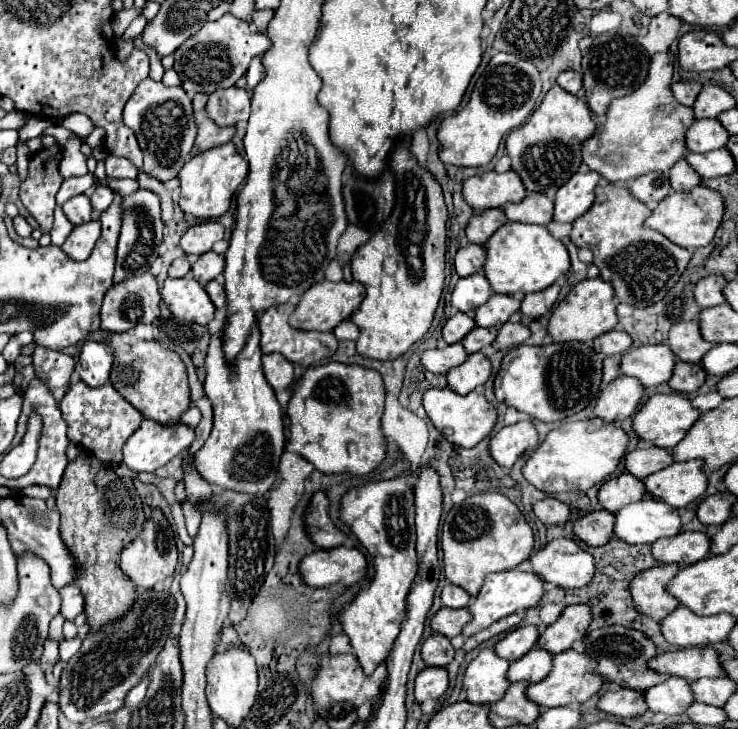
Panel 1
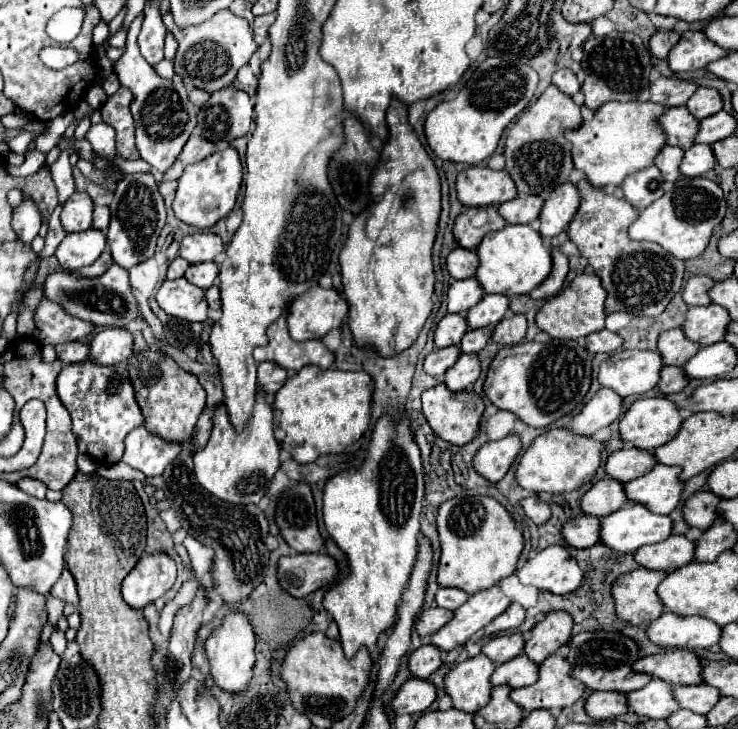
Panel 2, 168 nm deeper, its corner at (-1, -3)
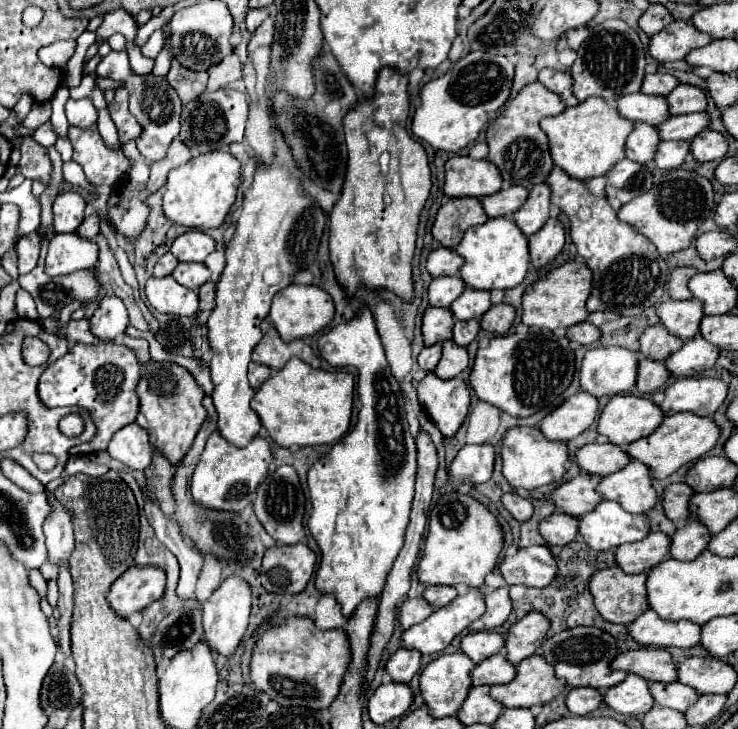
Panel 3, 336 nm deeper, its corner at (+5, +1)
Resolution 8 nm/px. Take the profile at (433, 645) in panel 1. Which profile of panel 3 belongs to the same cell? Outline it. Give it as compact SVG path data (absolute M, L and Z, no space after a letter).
M398 649L394 655L390 655L386 663L386 671L396 683L408 683L416 671L420 669L420 653L418 651L408 651L408 649Z

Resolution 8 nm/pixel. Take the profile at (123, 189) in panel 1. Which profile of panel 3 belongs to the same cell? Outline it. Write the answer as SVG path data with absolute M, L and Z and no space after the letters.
M58 138L55 147L60 153L63 162L69 161L72 159L73 147L68 138Z

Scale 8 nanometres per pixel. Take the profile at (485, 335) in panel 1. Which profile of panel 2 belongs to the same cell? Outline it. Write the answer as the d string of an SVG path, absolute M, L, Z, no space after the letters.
M468 329L468 333L462 337L462 353L480 353L492 337L492 329Z

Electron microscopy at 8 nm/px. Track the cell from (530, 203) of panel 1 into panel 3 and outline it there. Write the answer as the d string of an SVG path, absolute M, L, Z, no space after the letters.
M508 187L502 189L494 195L486 195L480 199L484 213L488 217L510 217L516 209L520 209L524 205L524 201L528 199L528 191L524 187Z

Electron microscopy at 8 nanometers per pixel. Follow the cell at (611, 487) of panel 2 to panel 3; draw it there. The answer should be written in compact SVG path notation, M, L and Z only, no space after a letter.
M580 473L574 479L558 485L552 491L552 503L562 513L580 517L580 515L588 513L590 509L594 509L594 505L598 505L598 501L602 499L602 495L596 493L596 485L600 483L600 479L602 477L598 477L598 475Z

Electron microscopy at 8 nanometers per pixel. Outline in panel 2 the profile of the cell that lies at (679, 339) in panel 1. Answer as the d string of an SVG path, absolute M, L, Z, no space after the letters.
M670 329L660 333L658 337L658 351L662 355L664 365L678 365L684 367L688 359L692 359L702 345L696 345L694 341L688 341L684 337L682 329Z

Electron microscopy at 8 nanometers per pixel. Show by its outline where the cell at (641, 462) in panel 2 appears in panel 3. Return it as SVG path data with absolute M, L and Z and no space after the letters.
M588 443L582 445L576 451L576 463L580 467L580 471L590 473L590 475L608 475L608 473L616 473L622 469L622 465L626 465L630 461L628 453L612 443Z

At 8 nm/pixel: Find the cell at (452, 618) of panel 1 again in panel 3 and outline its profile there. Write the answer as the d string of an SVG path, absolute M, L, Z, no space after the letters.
M416 597L416 599L406 599L400 609L398 609L398 619L402 629L408 629L410 625L424 621L430 613L432 613L432 605L424 601L424 597Z

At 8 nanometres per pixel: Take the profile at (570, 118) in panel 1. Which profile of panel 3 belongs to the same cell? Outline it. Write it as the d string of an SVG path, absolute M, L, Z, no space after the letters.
M534 81L532 85L526 85L500 113L500 119L504 121L500 127L496 125L496 135L490 137L490 125L486 129L486 143L488 143L488 161L492 161L500 175L506 181L512 181L514 185L522 185L526 189L532 189L538 183L544 183L552 165L552 157L548 151L548 139L544 131L540 129L538 121L550 115L558 115L566 109L562 99L554 95L550 89L546 89L540 81Z

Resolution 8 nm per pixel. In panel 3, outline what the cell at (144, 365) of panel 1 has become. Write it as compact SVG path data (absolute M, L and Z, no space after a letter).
M150 361L142 367L142 379L138 383L140 413L136 423L148 429L150 443L160 455L164 455L172 465L178 465L188 453L202 421L206 419L206 409L202 405L204 391L194 381L194 377L180 365Z

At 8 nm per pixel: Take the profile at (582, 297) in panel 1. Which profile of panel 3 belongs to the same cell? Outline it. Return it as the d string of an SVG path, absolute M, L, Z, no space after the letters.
M570 261L550 269L548 273L540 275L540 279L534 281L532 287L522 295L522 323L554 331L558 327L566 329L586 321L588 317L586 299L590 295L590 283L592 283L592 273L584 263Z

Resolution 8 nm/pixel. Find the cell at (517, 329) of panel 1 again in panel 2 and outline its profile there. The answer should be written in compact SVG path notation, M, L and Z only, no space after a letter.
M514 315L508 319L502 319L494 333L492 333L492 341L506 347L506 345L516 345L522 343L526 335L526 317L524 315Z

